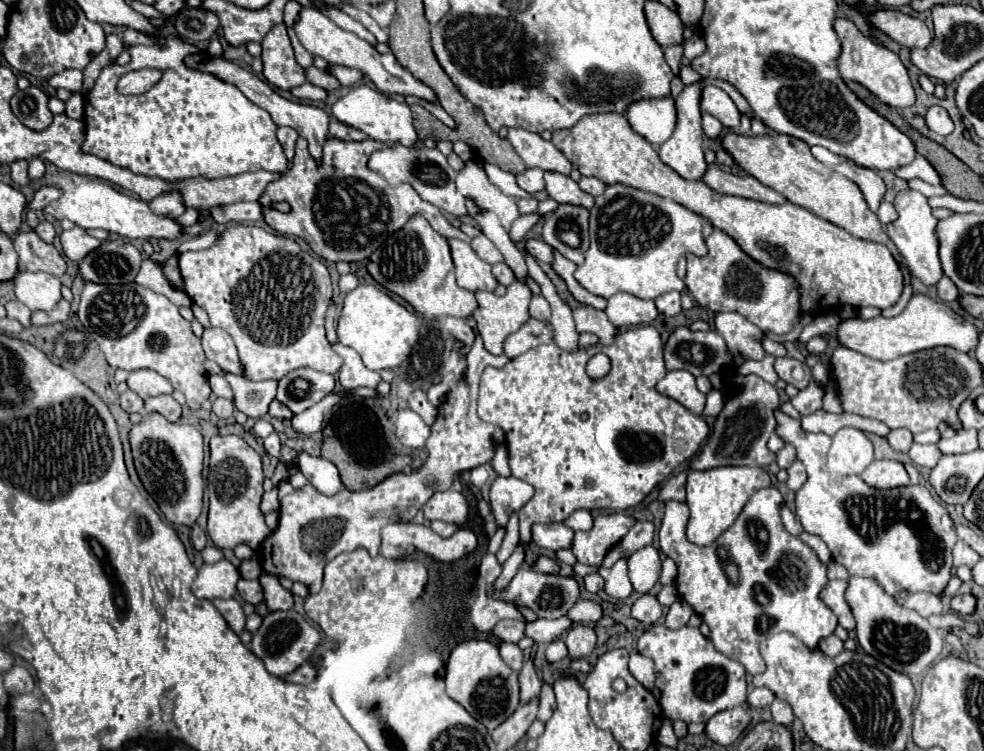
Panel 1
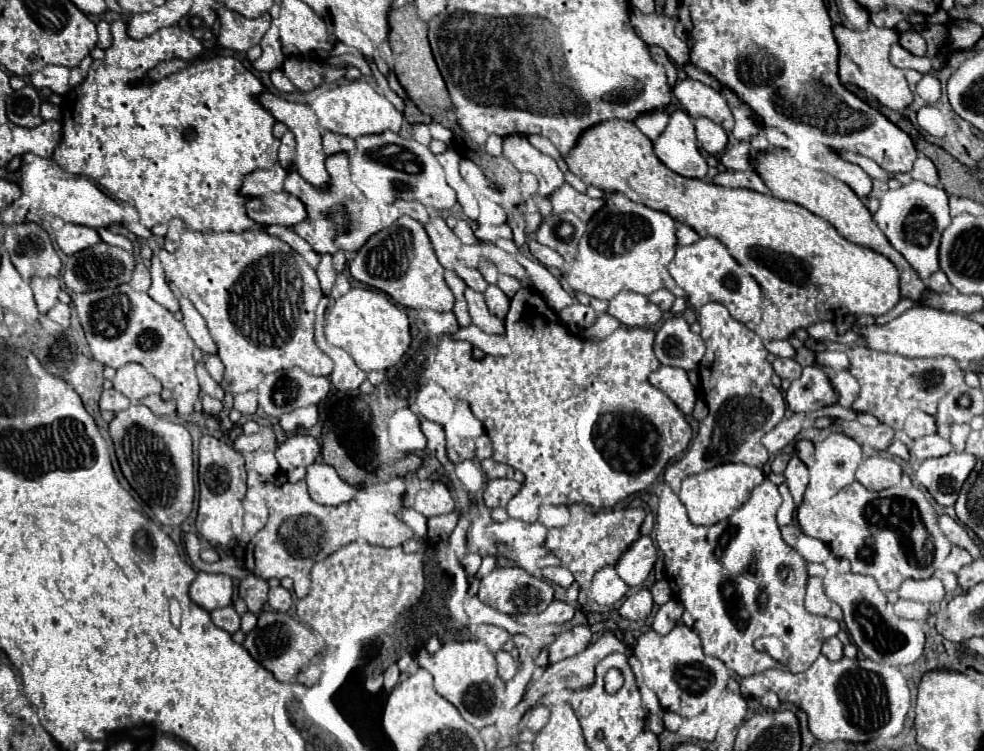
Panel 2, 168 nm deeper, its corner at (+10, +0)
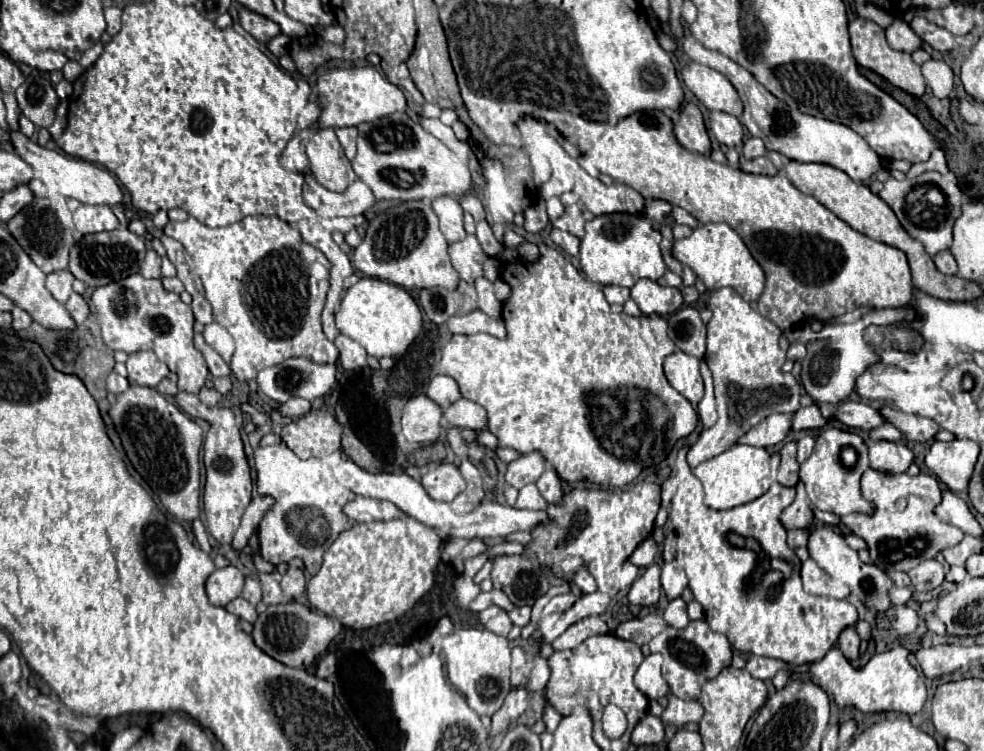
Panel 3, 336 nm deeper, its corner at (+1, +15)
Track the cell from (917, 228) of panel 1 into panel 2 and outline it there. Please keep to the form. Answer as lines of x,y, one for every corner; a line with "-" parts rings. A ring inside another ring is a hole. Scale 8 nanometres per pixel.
922,181
906,183
898,189
888,189
880,199
880,209
874,213
874,221
880,231
888,237
892,247
906,257
906,261
918,271
920,279
928,279
936,273
938,267
938,247
942,231
950,225
948,213
948,193
942,187
932,187
-
924,213
926,219
912,219
914,215

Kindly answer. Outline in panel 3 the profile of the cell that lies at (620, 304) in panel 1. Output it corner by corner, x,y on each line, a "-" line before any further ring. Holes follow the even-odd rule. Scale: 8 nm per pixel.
639,280
631,288
631,298
639,306
641,314
647,314
647,316
673,314
683,306
683,298
681,298
679,288
661,286
653,280

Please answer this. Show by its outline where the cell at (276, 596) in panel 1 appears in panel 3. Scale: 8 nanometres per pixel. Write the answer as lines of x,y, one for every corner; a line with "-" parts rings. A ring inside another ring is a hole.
289,568
281,580
281,590
287,598
297,598
305,592
305,574
297,568

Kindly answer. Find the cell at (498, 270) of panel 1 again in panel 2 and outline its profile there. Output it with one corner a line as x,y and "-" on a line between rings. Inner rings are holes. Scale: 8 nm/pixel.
482,261
482,263
480,263
480,267
478,267
478,271
482,273
482,277
484,277
488,283
496,283
496,281
498,281
498,277
500,277
498,269
496,269
490,261

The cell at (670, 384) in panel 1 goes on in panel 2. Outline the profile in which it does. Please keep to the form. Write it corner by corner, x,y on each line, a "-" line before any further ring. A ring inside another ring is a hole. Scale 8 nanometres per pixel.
662,365
650,375
650,383
664,391
684,413
692,413
696,403
696,391
688,381
686,371
682,371
680,367

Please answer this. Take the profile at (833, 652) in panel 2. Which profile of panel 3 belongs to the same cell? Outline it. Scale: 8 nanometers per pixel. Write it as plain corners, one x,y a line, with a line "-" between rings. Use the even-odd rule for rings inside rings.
845,628
841,634
839,634
839,640
837,640
837,646
839,650
845,654
845,658
849,660
855,660
859,656
859,636
855,632
855,628

